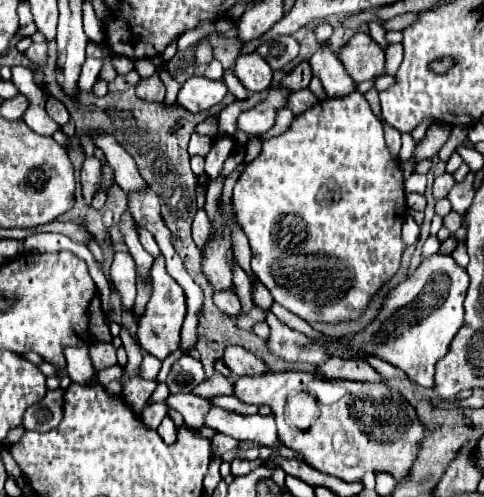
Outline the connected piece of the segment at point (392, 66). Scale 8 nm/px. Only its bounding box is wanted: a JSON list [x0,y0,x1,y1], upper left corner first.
[386,44,402,76]

